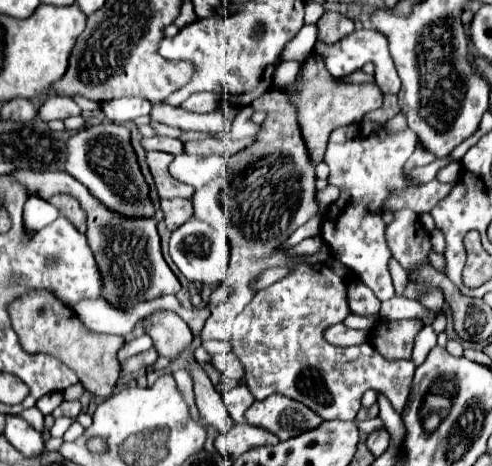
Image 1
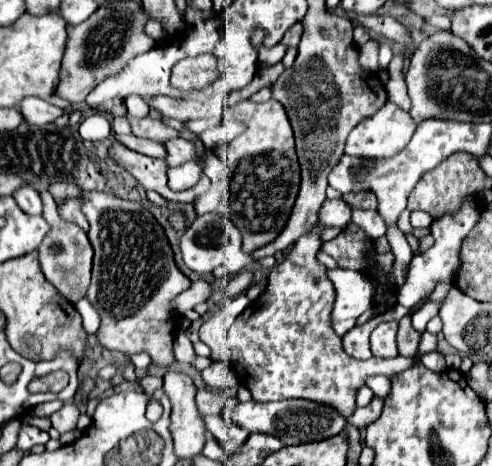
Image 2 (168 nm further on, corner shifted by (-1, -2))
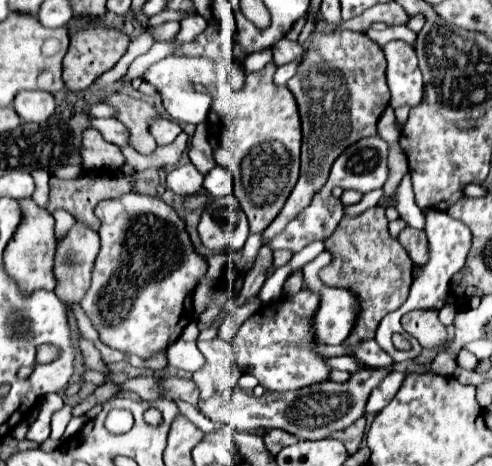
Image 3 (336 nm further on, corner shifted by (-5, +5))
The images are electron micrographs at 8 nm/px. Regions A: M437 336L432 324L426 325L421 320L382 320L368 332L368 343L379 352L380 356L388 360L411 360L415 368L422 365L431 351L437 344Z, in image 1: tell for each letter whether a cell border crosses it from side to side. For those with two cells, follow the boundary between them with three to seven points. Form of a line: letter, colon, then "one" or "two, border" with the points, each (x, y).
A: two, border (424, 324), (415, 337), (410, 359)

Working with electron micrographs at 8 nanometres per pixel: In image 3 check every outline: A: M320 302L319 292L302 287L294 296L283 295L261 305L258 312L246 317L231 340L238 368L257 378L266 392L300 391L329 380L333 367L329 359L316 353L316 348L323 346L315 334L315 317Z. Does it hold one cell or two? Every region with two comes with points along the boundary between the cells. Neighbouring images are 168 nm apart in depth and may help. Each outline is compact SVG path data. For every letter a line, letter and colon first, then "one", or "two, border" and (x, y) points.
A: one

